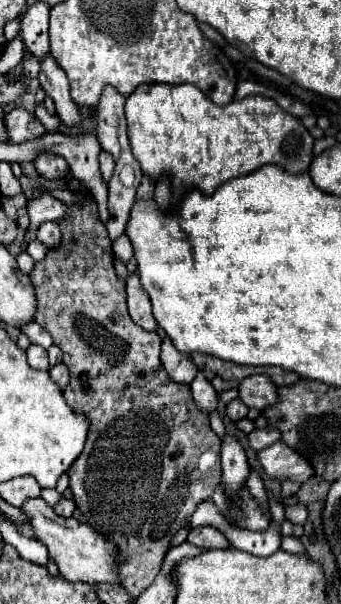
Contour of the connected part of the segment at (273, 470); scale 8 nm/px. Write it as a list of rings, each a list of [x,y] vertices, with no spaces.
[[[281,441],[261,449],[257,453],[257,459],[259,459],[261,469],[269,475],[269,479],[279,481],[279,483],[283,481],[305,483],[313,475],[311,465]]]

